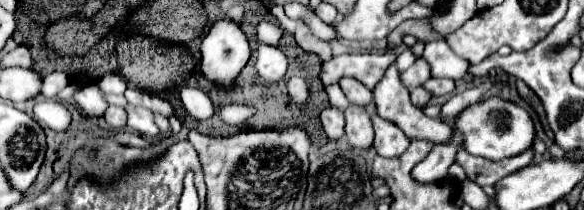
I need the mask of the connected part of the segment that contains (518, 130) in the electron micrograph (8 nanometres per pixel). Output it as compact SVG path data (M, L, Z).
M499 96L481 98L479 102L465 106L457 114L453 128L457 132L461 132L463 148L469 154L481 156L487 160L503 160L503 158L517 156L519 152L531 148L533 136L535 136L535 128L533 128L533 122L531 122L531 116L527 114L527 110L523 110L515 102L503 100Z

